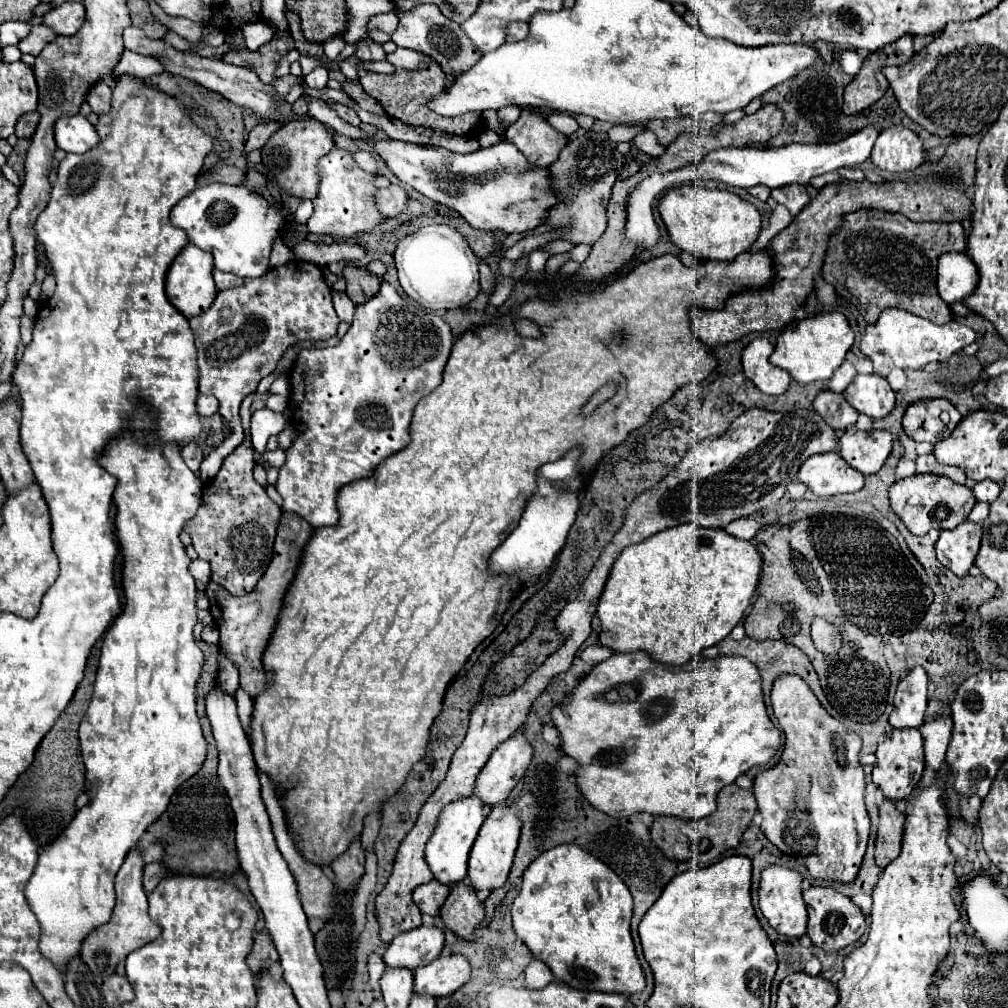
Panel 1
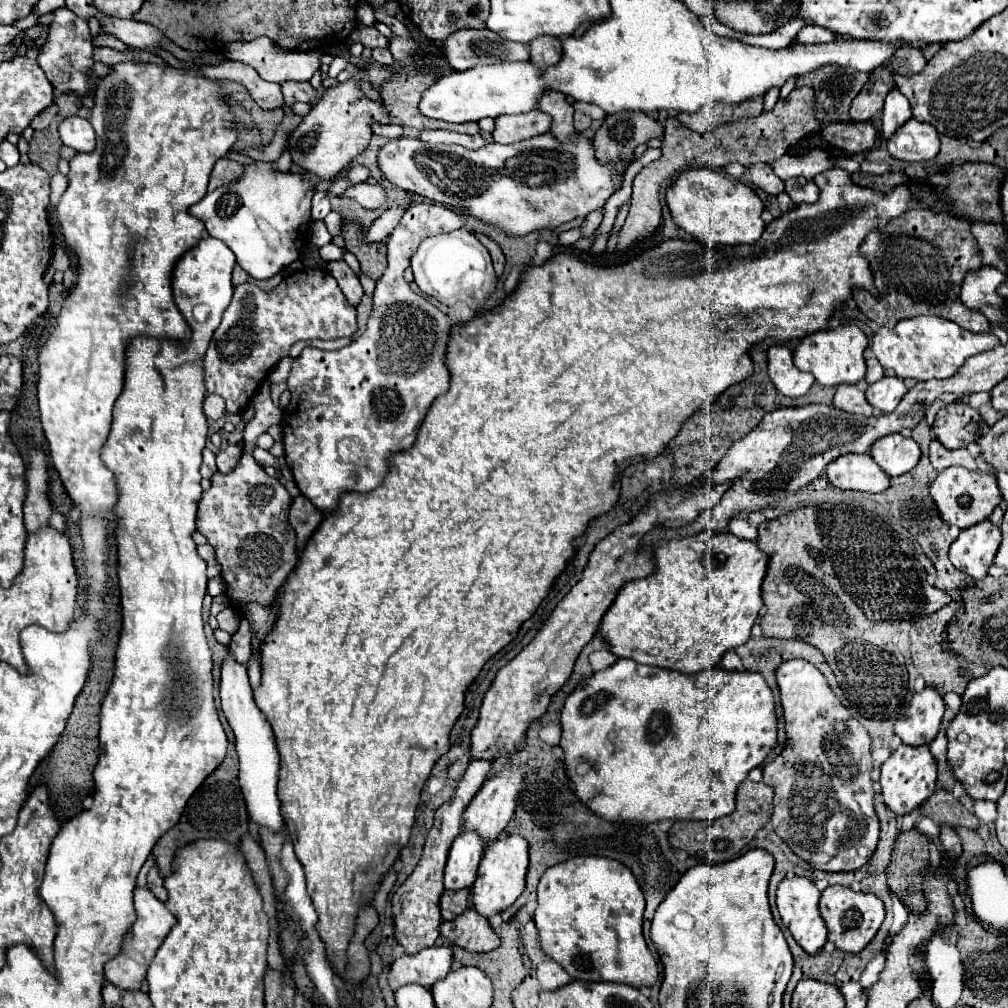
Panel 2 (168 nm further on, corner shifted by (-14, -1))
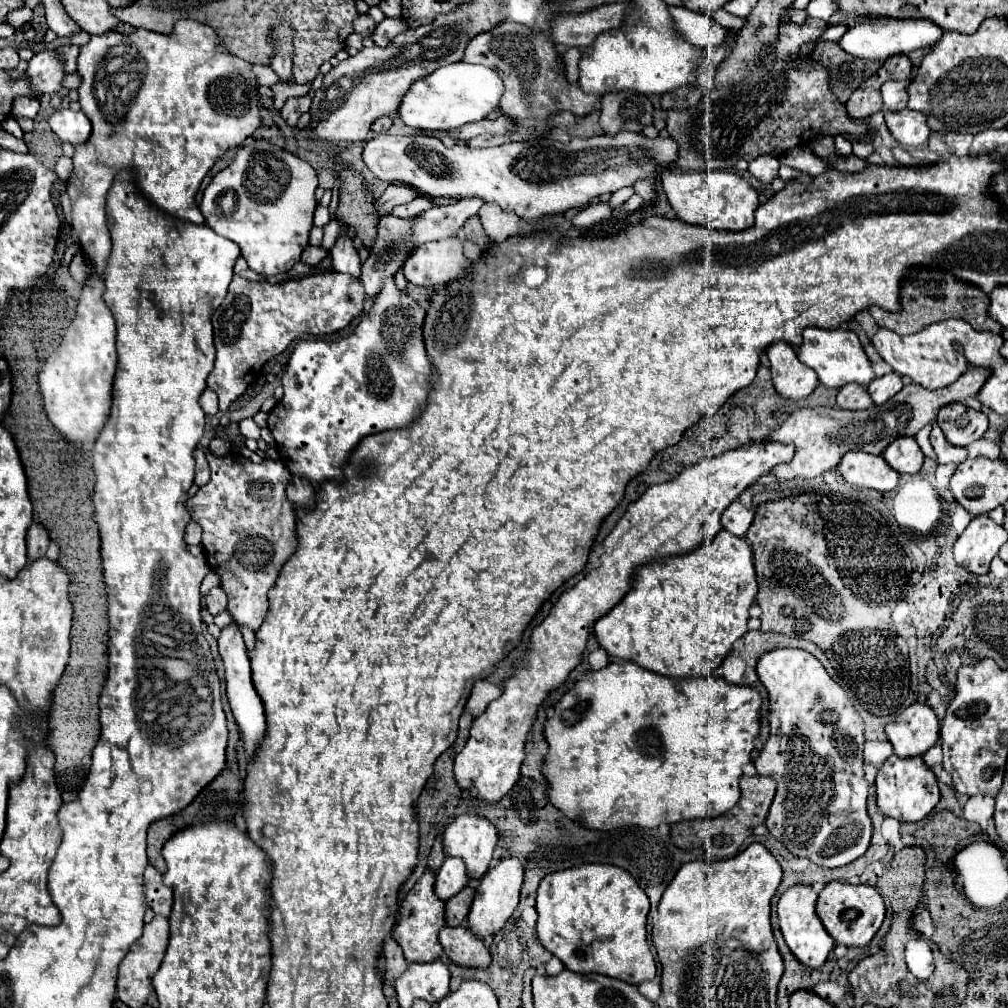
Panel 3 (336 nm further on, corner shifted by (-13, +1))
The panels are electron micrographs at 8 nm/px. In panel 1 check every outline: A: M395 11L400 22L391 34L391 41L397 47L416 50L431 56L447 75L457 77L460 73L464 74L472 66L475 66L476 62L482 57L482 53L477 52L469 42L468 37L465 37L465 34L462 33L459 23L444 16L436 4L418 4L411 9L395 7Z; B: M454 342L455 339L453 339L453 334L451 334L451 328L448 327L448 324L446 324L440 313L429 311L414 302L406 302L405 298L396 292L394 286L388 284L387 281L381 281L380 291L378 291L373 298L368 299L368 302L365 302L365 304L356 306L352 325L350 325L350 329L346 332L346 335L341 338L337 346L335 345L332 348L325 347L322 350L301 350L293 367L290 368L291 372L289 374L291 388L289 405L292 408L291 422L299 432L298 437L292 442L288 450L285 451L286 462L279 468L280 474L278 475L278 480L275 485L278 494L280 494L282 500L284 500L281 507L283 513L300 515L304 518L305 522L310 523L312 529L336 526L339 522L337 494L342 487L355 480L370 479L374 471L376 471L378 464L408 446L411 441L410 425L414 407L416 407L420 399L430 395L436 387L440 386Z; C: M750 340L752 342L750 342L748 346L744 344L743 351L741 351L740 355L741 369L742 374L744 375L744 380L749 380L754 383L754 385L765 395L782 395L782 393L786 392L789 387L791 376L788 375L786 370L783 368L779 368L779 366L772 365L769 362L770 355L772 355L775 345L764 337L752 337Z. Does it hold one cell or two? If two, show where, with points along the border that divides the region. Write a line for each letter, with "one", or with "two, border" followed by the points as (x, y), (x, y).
A: one
B: one
C: one

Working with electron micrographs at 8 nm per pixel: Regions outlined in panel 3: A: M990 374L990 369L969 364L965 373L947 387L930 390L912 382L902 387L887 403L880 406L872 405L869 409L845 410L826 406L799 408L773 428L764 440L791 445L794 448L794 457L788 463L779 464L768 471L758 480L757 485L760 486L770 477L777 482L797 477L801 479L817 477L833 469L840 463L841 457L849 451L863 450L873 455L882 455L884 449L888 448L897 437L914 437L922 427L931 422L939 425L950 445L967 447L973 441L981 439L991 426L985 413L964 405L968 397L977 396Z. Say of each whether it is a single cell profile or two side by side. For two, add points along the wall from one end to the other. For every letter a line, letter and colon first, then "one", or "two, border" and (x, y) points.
A: two, border (963, 404), (961, 402), (945, 404), (938, 411), (935, 421)

